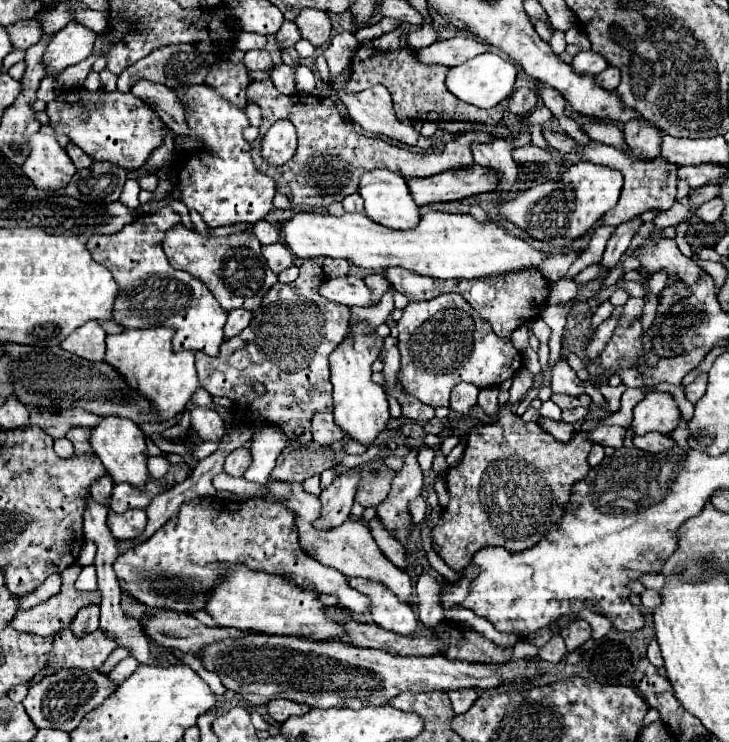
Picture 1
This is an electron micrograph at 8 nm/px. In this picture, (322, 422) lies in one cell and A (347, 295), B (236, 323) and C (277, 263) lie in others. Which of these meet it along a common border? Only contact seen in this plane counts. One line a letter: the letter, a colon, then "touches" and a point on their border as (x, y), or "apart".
A: apart
B: apart
C: apart

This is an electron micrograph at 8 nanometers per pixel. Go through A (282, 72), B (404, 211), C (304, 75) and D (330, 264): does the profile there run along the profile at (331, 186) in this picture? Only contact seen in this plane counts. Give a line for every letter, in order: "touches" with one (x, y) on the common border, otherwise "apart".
A: touches (280, 91)
B: touches (380, 168)
C: touches (304, 91)
D: apart

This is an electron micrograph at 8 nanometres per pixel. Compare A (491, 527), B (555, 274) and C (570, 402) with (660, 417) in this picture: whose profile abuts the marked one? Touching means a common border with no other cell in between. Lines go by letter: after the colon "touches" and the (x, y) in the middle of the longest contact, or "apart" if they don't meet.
A: touches (633, 409)
B: apart
C: apart

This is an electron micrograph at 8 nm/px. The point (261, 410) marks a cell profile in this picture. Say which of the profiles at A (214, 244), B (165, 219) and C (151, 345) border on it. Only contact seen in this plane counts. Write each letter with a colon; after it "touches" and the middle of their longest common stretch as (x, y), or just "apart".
A: touches (265, 295)
B: touches (218, 351)
C: touches (196, 370)

